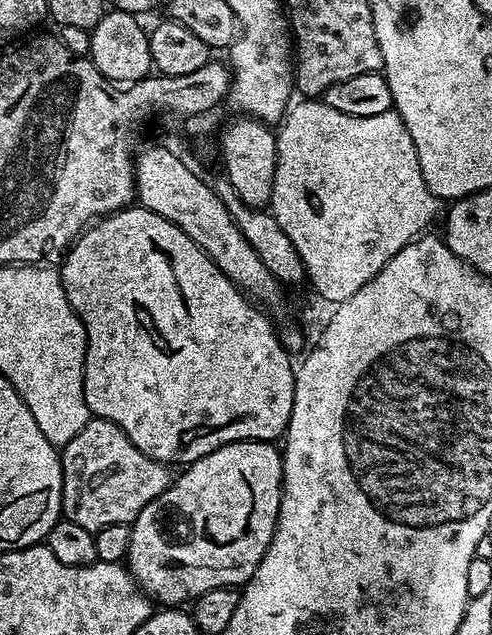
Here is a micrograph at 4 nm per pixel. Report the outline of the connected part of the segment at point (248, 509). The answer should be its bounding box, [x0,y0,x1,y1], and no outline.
[125,442,283,608]

